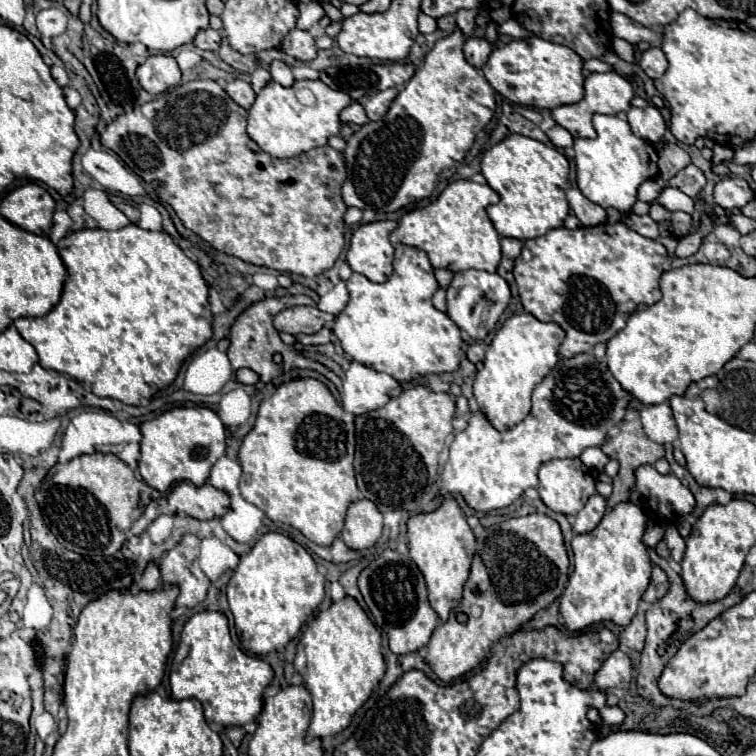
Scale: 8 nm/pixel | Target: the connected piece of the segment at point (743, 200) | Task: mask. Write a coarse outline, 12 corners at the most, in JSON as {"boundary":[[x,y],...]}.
{"boundary":[[725,176],[713,192],[725,210],[743,208],[755,194],[739,176]]}

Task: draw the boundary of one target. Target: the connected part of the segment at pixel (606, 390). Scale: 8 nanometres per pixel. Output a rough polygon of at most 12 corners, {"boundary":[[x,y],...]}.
{"boundary":[[593,352],[561,358],[529,416],[481,410],[449,444],[439,494],[477,512],[601,446],[633,396]]}

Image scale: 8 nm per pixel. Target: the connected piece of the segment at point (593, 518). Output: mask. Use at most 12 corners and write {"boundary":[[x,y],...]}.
{"boundary":[[593,494],[577,514],[573,532],[591,532],[601,522],[607,500]]}

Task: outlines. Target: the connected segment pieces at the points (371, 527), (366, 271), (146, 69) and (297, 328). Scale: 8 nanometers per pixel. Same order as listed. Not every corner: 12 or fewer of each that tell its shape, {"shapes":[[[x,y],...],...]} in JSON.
{"shapes":[[[363,498],[349,506],[341,538],[349,548],[379,540],[383,514]],[[393,220],[361,224],[347,250],[371,282],[393,274]],[[153,54],[137,68],[147,92],[161,94],[181,82],[171,54]],[[293,306],[273,318],[279,332],[315,334],[325,314],[313,306]]]}

